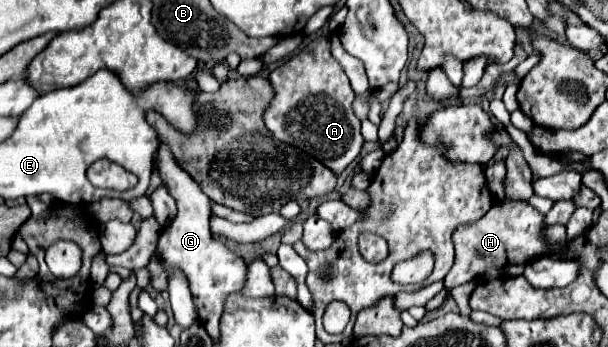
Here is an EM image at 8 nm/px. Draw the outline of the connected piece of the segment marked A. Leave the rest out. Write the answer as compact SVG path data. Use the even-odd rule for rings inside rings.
M315 38L313 46L303 48L295 58L271 72L275 98L265 112L265 124L277 140L289 142L341 174L361 152L361 122L353 112L355 92L343 66L331 56L331 42Z

